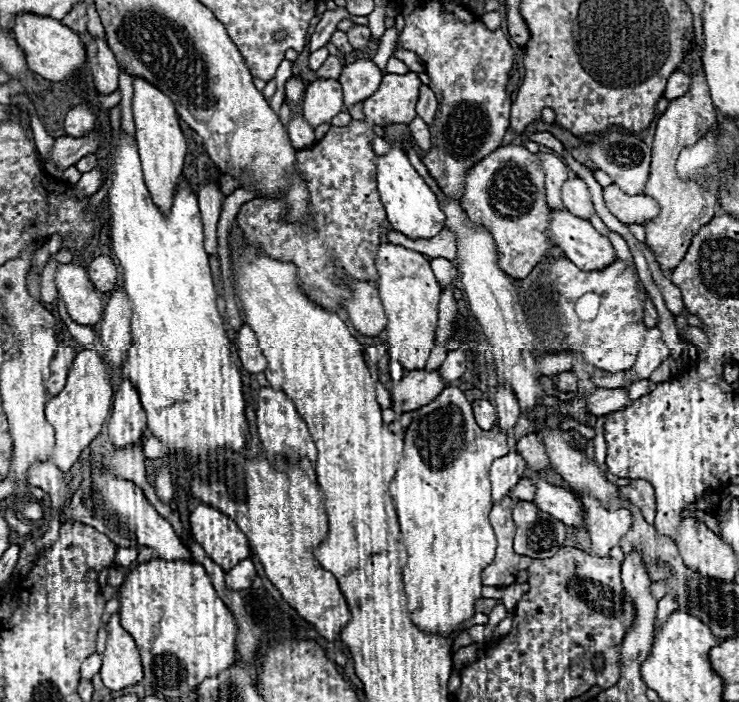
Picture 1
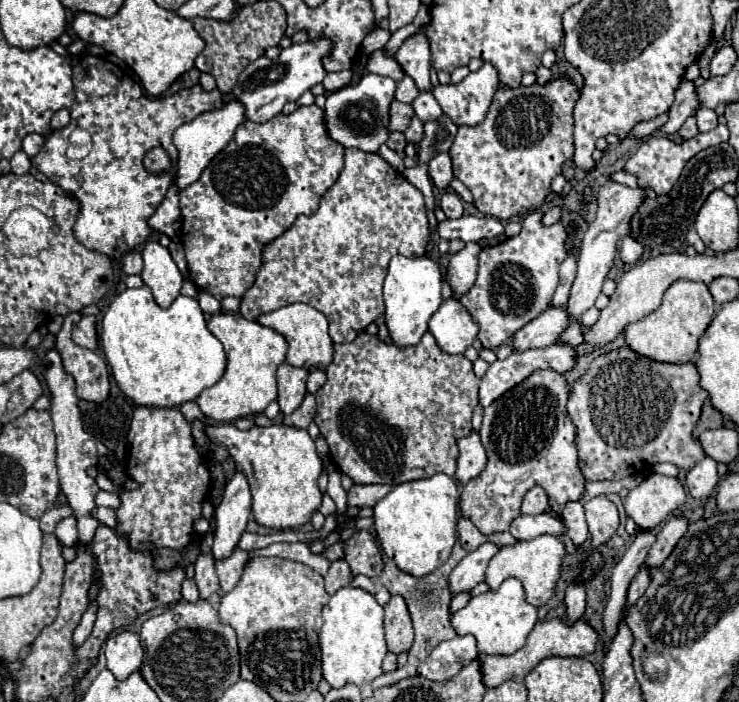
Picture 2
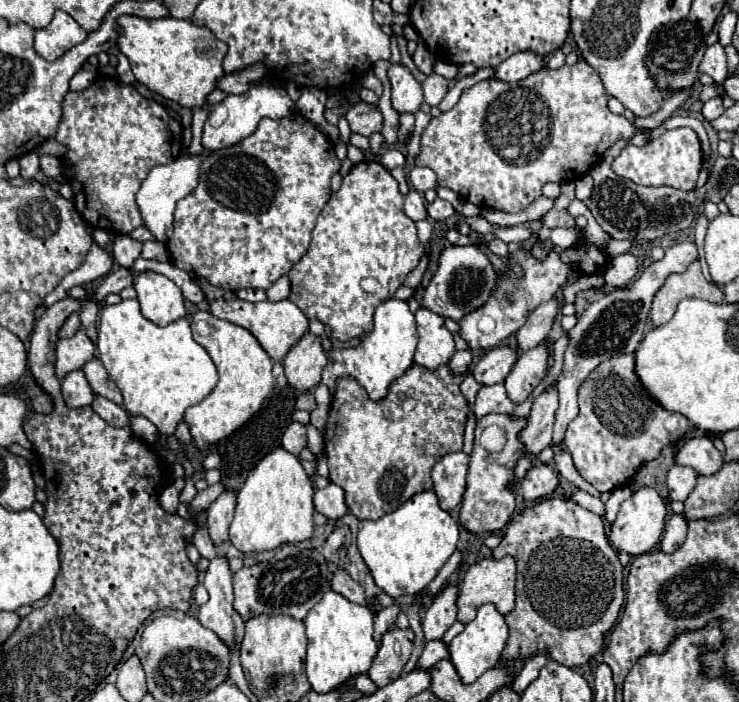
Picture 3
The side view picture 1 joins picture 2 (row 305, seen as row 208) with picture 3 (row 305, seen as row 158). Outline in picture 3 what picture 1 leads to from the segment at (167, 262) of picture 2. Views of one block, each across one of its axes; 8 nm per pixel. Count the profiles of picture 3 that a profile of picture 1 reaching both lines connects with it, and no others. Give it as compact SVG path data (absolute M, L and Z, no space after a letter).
M140 272L134 280L134 288L138 292L142 314L150 322L158 326L166 326L168 322L186 316L180 288L164 274Z

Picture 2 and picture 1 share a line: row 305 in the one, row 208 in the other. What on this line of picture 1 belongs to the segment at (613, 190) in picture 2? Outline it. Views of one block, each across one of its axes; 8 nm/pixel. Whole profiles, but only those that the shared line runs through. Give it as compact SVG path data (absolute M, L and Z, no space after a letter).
M580 178L568 180L562 186L562 200L564 200L564 206L568 208L568 212L572 212L574 216L584 218L584 220L592 218L594 206L592 206L590 190L584 180L580 180Z

